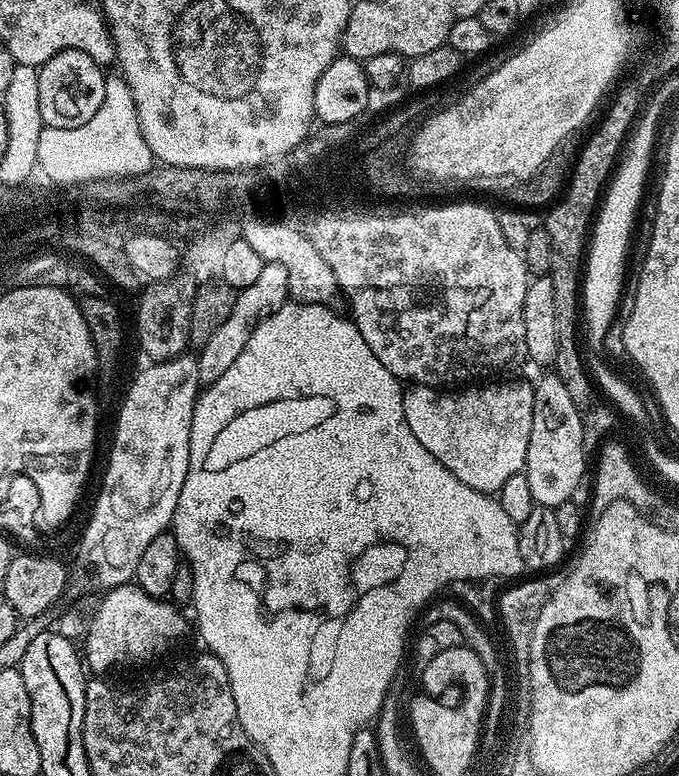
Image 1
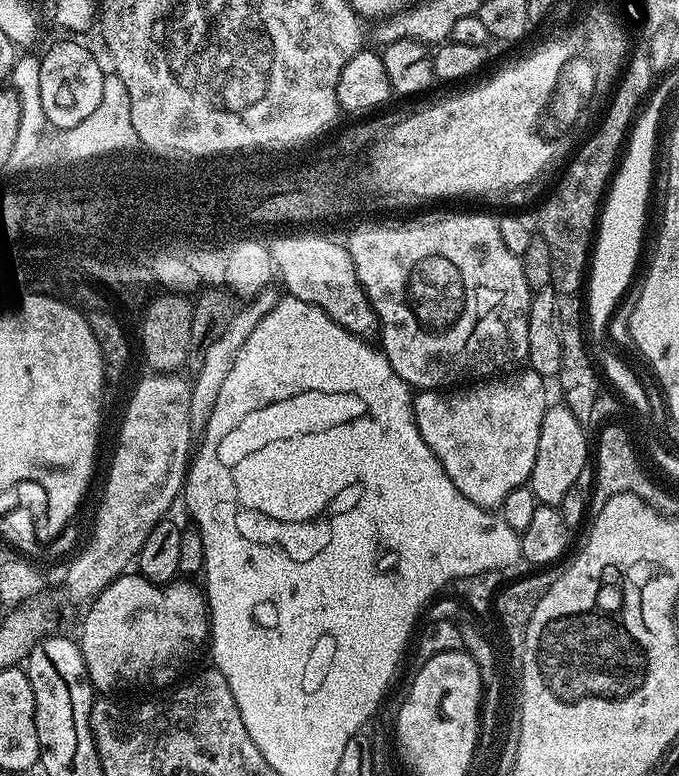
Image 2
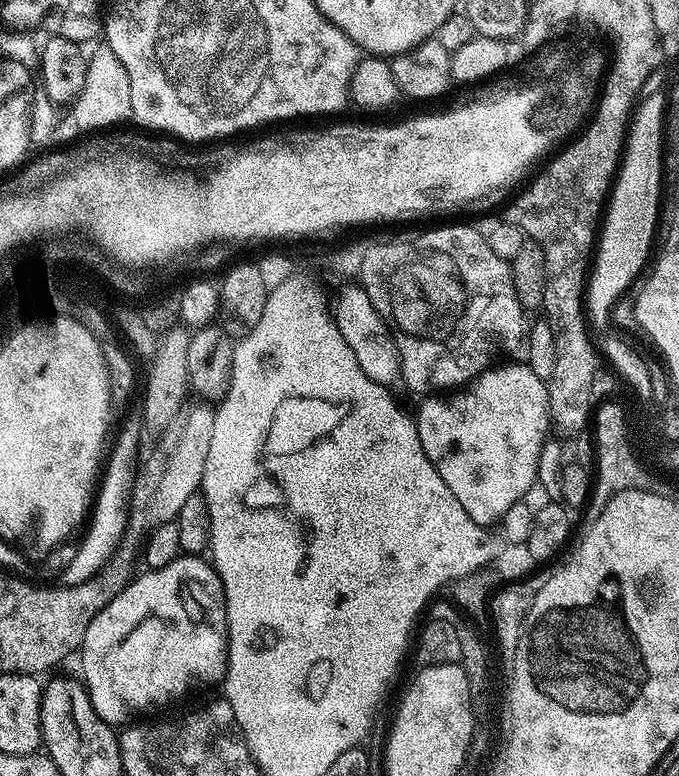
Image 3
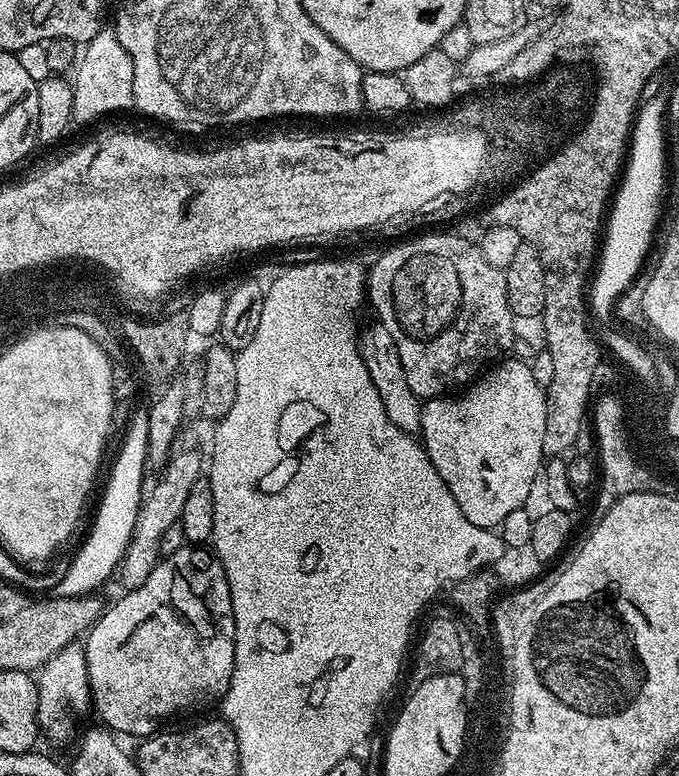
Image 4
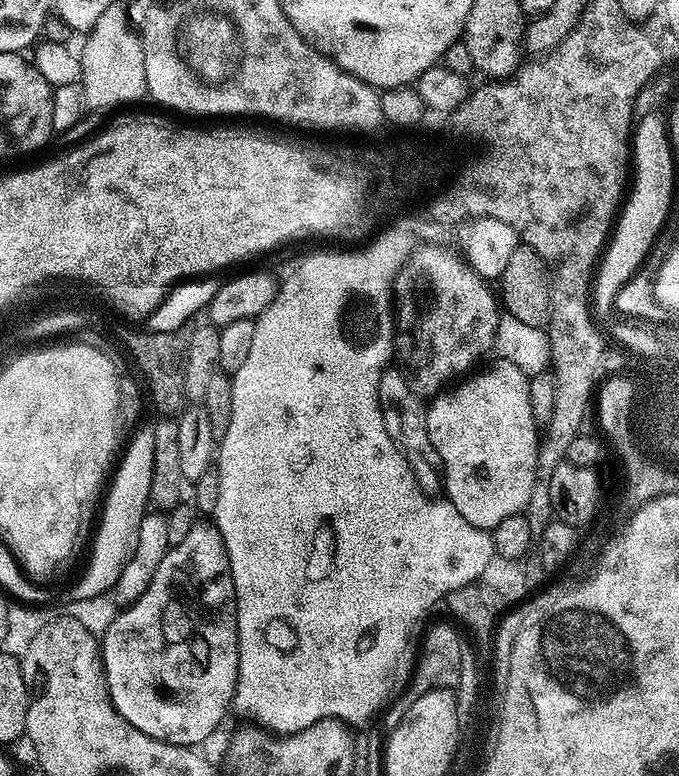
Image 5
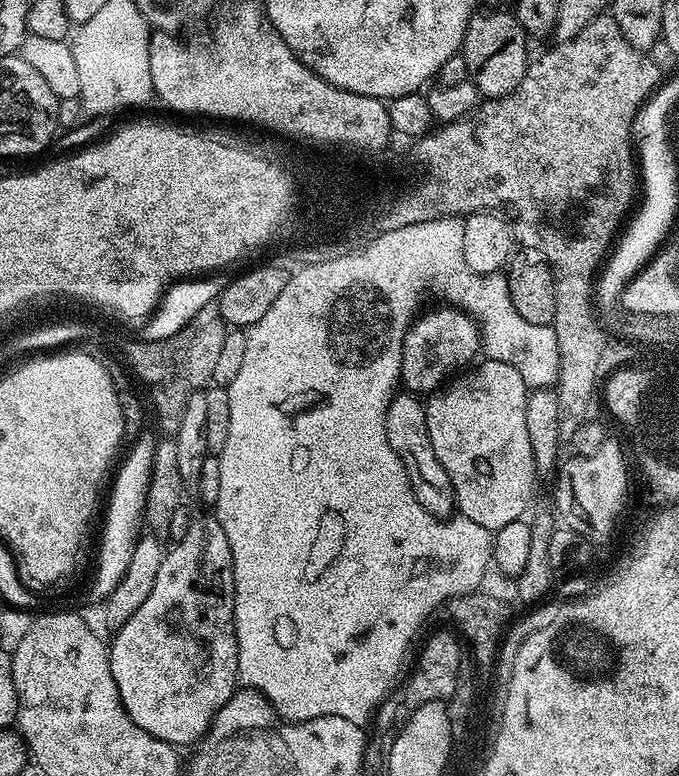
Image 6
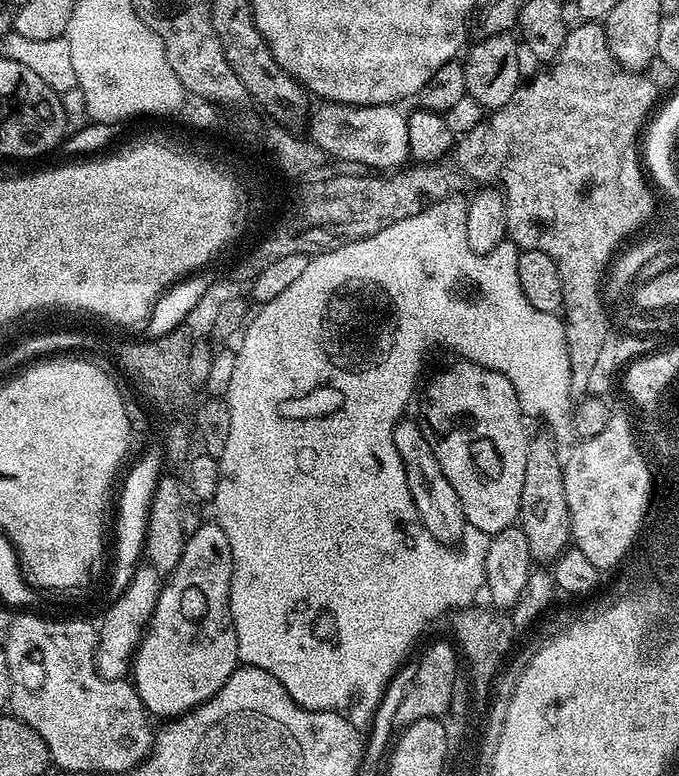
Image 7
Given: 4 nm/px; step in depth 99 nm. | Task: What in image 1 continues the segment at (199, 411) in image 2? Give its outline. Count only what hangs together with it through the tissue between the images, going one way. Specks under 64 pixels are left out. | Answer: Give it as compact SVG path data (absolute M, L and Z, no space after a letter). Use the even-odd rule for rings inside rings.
M265 262L258 279L250 282L250 286L237 291L234 310L230 310L230 318L226 318L226 322L222 322L222 326L218 326L218 330L214 330L214 334L210 334L208 341L199 349L201 385L214 384L218 378L222 378L222 374L226 374L230 366L234 366L234 358L238 358L238 354L246 350L246 342L250 342L250 334L254 334L256 327L266 318L270 318L270 314L277 312L283 304L289 303L289 300L286 266Z

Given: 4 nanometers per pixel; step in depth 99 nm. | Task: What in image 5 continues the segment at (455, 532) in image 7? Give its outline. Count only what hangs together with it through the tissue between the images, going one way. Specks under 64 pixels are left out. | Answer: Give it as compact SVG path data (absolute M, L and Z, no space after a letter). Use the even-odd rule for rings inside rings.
M389 366L378 378L378 398L382 410L382 422L386 422L386 434L394 438L394 446L406 458L414 478L425 492L436 494L442 488L442 472L438 467L440 459L438 450L434 450L434 442L430 442L430 434L426 426L426 414L428 406L425 397L414 394L410 390L410 382L407 375L399 367Z

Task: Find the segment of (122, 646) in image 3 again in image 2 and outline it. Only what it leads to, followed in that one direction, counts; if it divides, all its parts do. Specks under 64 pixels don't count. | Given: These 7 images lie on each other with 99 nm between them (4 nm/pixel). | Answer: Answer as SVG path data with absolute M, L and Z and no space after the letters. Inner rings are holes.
M125 574L108 584L87 605L84 629L78 635L80 653L84 655L84 665L93 689L108 694L115 684L140 684L151 678L155 672L164 672L175 664L192 656L200 647L205 647L210 636L208 602L205 593L192 584L173 582L166 585L152 584L139 574Z

